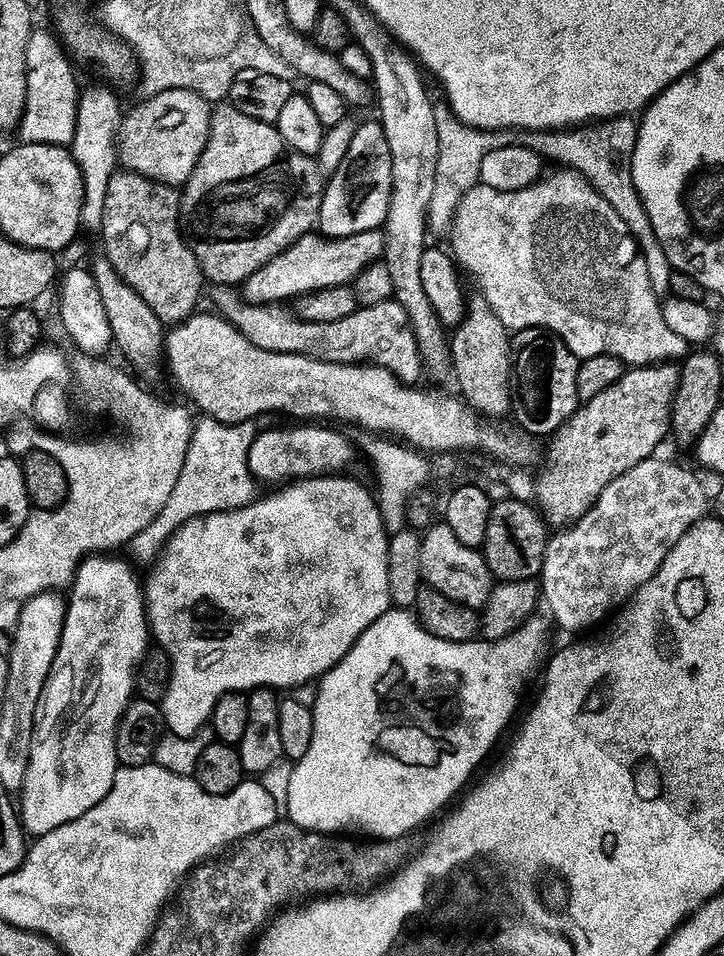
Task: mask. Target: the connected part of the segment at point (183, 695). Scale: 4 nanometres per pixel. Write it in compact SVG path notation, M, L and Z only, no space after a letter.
M325 474L322 476L306 476L298 480L293 480L291 482L285 483L283 486L277 487L269 496L264 496L259 500L259 498L253 499L251 502L244 502L237 507L234 507L227 512L216 512L216 513L206 513L204 516L196 516L190 518L184 524L178 526L174 530L173 534L165 542L163 551L156 556L154 563L147 569L148 580L143 581L142 587L144 590L144 609L148 615L148 631L150 633L151 639L161 648L167 655L170 666L172 667L172 673L168 679L168 689L164 691L164 699L162 701L162 724L165 729L173 736L188 737L192 736L196 731L198 731L204 725L209 723L214 706L218 702L218 698L222 698L222 694L227 692L243 692L247 693L249 690L254 688L270 688L273 690L291 690L297 687L297 685L306 683L308 681L315 681L317 678L324 675L324 673L329 672L332 667L344 655L352 649L352 643L362 635L365 630L370 627L376 619L378 619L381 614L387 612L390 605L392 604L390 589L389 589L389 579L387 578L387 548L389 533L384 533L384 525L386 525L386 520L380 515L379 506L377 504L377 497L367 492L362 485L356 480L351 480L350 477L344 476L348 474Z

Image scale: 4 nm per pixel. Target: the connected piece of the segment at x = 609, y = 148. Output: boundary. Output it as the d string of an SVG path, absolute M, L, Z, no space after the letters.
M631 115L614 116L610 120L573 126L565 132L560 130L521 131L519 136L519 143L523 147L534 149L544 158L548 158L548 155L564 140L564 160L568 163L565 165L573 172L582 173L590 182L592 189L602 198L606 198L606 202L610 202L610 206L614 206L614 210L618 210L618 218L622 218L622 222L626 222L630 234L636 240L636 245L640 247L640 253L646 258L646 274L650 274L650 286L657 294L667 293L669 291L667 288L672 284L674 269L650 226L650 220L646 218L642 198L634 186L632 177L632 159L638 138L637 121Z

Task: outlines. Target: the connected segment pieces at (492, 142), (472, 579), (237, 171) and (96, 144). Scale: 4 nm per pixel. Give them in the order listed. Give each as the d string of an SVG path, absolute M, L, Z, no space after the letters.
M440 110L436 114L438 130L438 162L434 189L429 200L426 221L429 233L434 237L447 237L451 233L452 218L462 197L478 182L480 163L490 150L513 143L513 133L508 130L485 130L463 124L451 111Z
M433 522L423 530L420 550L420 575L427 587L446 594L446 598L454 598L454 602L462 602L477 610L483 607L494 585L494 577L486 566L483 551L462 546L462 542L454 538L454 530L443 522Z
M220 102L212 109L210 118L210 134L206 138L206 146L190 174L190 178L182 185L180 192L180 223L184 233L184 240L190 246L190 250L196 255L197 262L200 263L200 270L205 281L213 280L216 286L240 286L250 278L255 271L270 262L278 253L286 250L296 239L311 233L317 227L320 218L320 207L324 197L324 185L326 183L325 173L320 171L319 163L311 156L304 156L301 152L285 144L282 134L278 134L275 124L258 122L258 118L250 118L242 114L233 104Z
M88 88L79 93L77 102L77 124L70 145L72 156L78 162L84 179L82 199L80 201L80 223L85 229L98 230L102 227L102 210L106 210L106 186L118 170L118 153L116 141L122 119L122 107L116 96L108 88Z

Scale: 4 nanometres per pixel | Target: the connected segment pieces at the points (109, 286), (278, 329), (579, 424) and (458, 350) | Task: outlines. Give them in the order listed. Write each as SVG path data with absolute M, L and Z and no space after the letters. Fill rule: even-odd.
M97 258L90 264L90 271L98 288L102 310L106 310L106 322L110 322L114 348L133 364L133 369L150 367L156 356L158 360L161 355L166 339L165 325L156 317L154 310L150 310L150 306L146 306L146 302L142 302L142 298L138 298L138 294L134 294L130 286L126 286L126 282L109 260Z
M220 290L216 296L215 311L223 316L225 320L229 320L231 324L236 325L236 329L246 337L254 346L258 346L262 350L274 350L275 352L285 352L286 354L302 354L309 356L315 360L325 360L326 362L334 362L335 364L376 364L380 368L393 372L394 375L403 382L403 384L415 385L416 380L422 376L422 367L419 354L419 348L410 328L406 310L402 308L396 299L388 299L378 302L377 305L366 305L364 307L357 306L352 313L346 315L334 322L312 322L297 319L291 311L283 312L283 307L271 304L254 304L251 305L250 313L244 312L246 304L239 295L236 296L235 291Z
M673 361L631 367L610 386L589 397L584 402L586 404L581 403L564 421L564 425L552 433L547 441L548 453L544 456L544 465L536 476L534 499L545 525L559 530L576 523L576 519L592 505L610 482L614 482L614 478L618 478L618 474L626 474L626 470L638 466L638 462L649 459L655 453L652 451L663 442L664 435L667 437L670 432L673 396L679 377L679 365Z
M483 294L469 295L464 316L451 329L448 342L452 359L454 383L460 387L459 395L475 412L491 420L512 411L512 352L509 329L494 314L490 302Z

